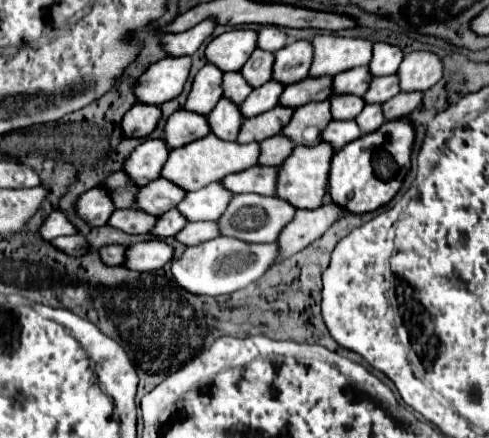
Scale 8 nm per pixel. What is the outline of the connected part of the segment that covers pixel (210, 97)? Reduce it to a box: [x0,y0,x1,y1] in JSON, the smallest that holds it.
[183,63,223,115]

